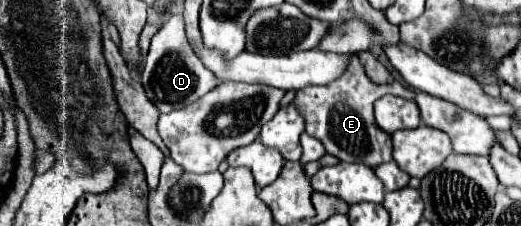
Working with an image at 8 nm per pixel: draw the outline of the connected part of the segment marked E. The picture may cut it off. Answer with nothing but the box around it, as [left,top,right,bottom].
[295,56,413,168]

